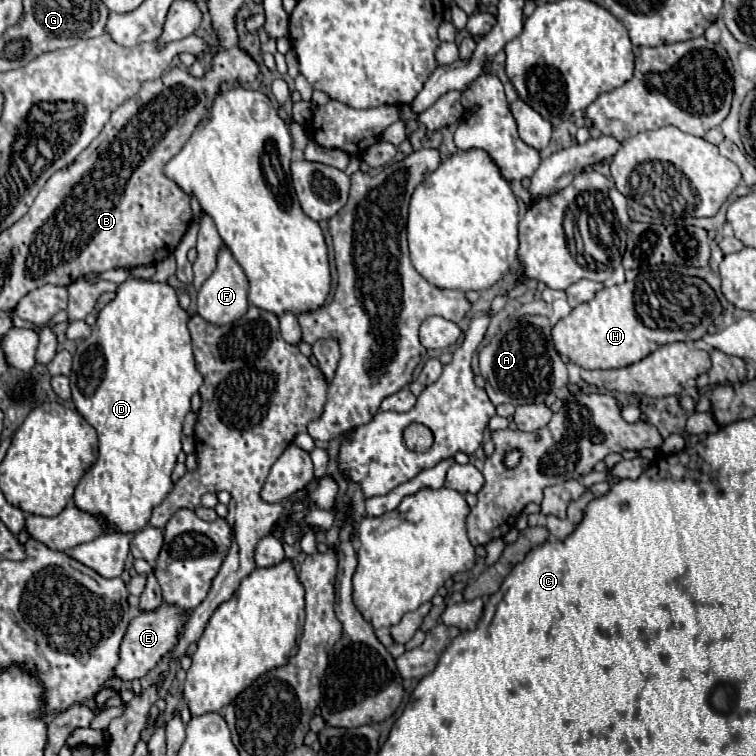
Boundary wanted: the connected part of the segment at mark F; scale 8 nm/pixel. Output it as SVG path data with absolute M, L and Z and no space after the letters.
M221 249L217 257L217 269L213 275L203 283L197 295L197 311L199 315L211 325L229 325L247 313L247 277L239 263L233 259L229 249Z

